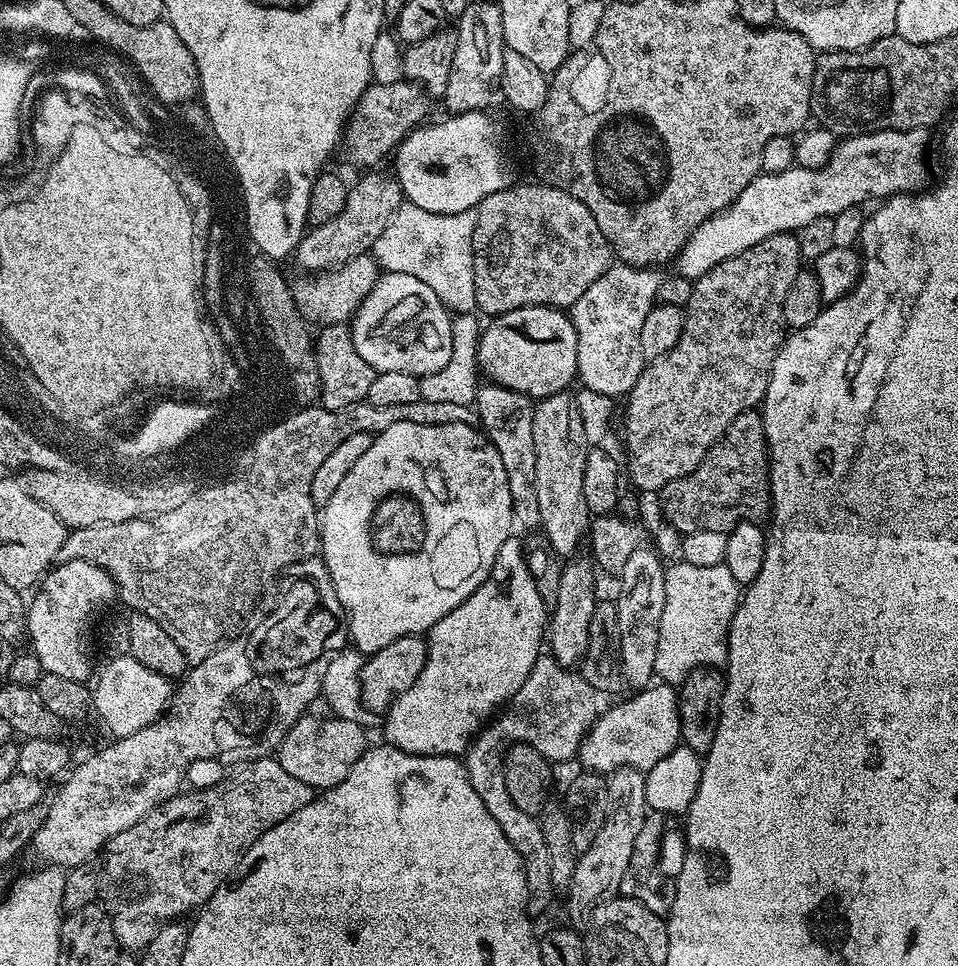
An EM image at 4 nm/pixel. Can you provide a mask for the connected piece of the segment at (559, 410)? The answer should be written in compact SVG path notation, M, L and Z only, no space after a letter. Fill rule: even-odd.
M559 392L553 396L543 397L533 407L532 413L534 414L534 454L536 455L534 490L538 494L540 528L542 533L544 532L545 538L548 539L547 547L557 557L572 558L577 555L576 547L580 543L585 543L590 532L590 513L586 499L586 473L590 445L583 429L579 408L575 399L568 392Z

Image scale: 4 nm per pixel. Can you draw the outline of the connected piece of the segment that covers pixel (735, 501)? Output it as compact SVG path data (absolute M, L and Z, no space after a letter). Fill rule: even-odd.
M749 410L738 414L738 418L734 418L734 422L730 422L730 426L722 434L722 438L712 447L706 454L706 458L702 458L700 465L689 476L683 476L680 480L674 482L666 482L666 486L660 489L658 493L658 499L660 499L660 508L664 511L662 514L663 519L668 521L681 534L687 534L690 532L697 532L698 530L718 530L719 532L727 532L729 528L733 528L735 524L740 523L742 520L750 520L753 522L760 522L769 515L770 505L772 502L772 491L768 488L768 443L764 441L764 417L759 411Z

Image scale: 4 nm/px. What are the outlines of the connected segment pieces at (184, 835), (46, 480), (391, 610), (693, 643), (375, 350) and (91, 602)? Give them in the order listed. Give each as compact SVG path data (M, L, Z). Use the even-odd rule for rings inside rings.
M276 758L245 760L229 772L232 773L225 780L201 792L185 791L170 797L153 812L148 812L137 824L122 830L108 841L103 853L102 884L105 889L113 888L113 892L103 893L102 904L114 926L116 941L121 949L143 950L150 938L162 930L162 926L179 921L187 912L192 914L203 908L214 890L218 890L218 886L228 879L246 850L258 842L263 832L294 814L294 810L302 810L302 806L314 798L313 788L288 774Z
M29 467L26 474L26 487L28 493L42 506L54 510L65 528L85 528L86 526L98 526L99 524L113 524L114 522L126 522L137 519L138 510L142 507L139 495L129 496L124 493L119 483L100 482L92 477L92 474L83 474L75 477L69 474L58 474L49 468Z
M394 422L394 426L386 426L386 430L373 435L370 450L366 450L366 454L362 454L362 458L358 458L358 462L354 462L354 466L350 466L346 478L342 478L341 484L338 485L338 490L334 490L334 494L330 494L328 501L322 505L322 511L318 516L320 522L320 546L318 552L323 559L326 570L330 574L330 582L334 586L336 597L339 598L348 617L348 630L353 641L380 640L376 642L387 642L397 640L403 636L419 636L427 633L428 629L433 628L442 618L446 618L446 614L450 614L450 610L462 606L462 602L466 602L466 598L470 598L470 594L474 594L474 590L478 590L478 586L482 586L482 582L487 578L494 566L494 558L498 558L498 550L502 550L502 542L506 542L513 535L514 517L512 503L510 502L510 482L506 482L506 470L502 466L502 458L498 458L498 450L488 441L483 431L476 426L471 428L470 424L465 422L463 424L443 424L442 426L418 426L418 422Z
M672 562L665 567L664 577L666 578L666 606L662 609L662 622L658 626L658 658L654 658L654 666L656 667L656 676L663 683L678 686L690 675L695 668L707 668L709 666L720 666L727 661L728 658L728 627L736 613L736 607L740 605L742 595L742 586L734 578L734 574L730 574L730 570L724 563L718 566L690 566L683 562Z
M384 272L350 321L354 350L376 373L402 370L402 374L419 377L434 374L450 362L452 319L426 282L410 278L410 274Z
M66 560L44 573L34 595L26 608L26 636L32 639L31 651L42 662L45 672L87 681L87 676L93 675L92 640L88 635L96 624L96 615L117 599L116 583L105 568L94 566L94 562Z

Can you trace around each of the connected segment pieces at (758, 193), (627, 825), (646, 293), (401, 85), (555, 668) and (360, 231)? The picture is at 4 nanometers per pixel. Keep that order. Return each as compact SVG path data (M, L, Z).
M911 128L910 130L882 130L881 132L846 136L837 143L828 161L820 168L794 166L778 174L755 176L750 186L746 186L746 190L742 190L742 194L734 198L729 208L716 212L709 220L702 222L694 230L692 237L684 243L684 249L674 261L675 267L680 267L677 268L679 275L694 282L699 276L706 274L714 266L718 266L718 262L734 254L742 254L742 250L750 250L750 246L758 246L758 242L774 234L795 233L802 226L806 226L806 222L814 222L814 218L834 217L842 210L866 205L867 200L883 202L889 196L897 196L900 192L923 189L929 183L928 164L924 161L924 151L928 148L928 135L930 135L929 129Z
M629 767L619 768L607 777L606 822L602 822L602 830L598 830L598 838L590 842L590 850L579 853L574 878L566 889L567 923L577 930L587 929L594 910L598 910L598 906L602 906L620 892L624 876L630 866L630 858L634 854L634 842L638 839L638 830L642 830L644 817L650 811L646 802L644 777L643 771Z
M613 263L612 267L574 302L570 309L572 325L578 334L578 370L579 383L585 388L597 391L598 394L611 398L627 397L632 387L638 382L646 363L642 354L642 322L646 322L646 314L657 303L656 294L662 279L655 267L633 268L631 264Z
M410 80L369 84L362 98L358 98L358 102L352 107L352 113L348 115L342 137L342 153L344 152L350 163L362 168L360 170L371 169L371 164L378 163L387 152L388 155L395 153L400 143L429 119L428 111L432 104L433 97Z
M541 654L534 662L526 682L522 682L522 686L499 713L500 721L497 724L489 723L468 745L468 751L462 756L470 786L474 786L478 798L482 798L482 806L490 810L490 818L502 826L502 834L506 834L510 846L514 846L514 850L518 850L524 860L528 911L532 914L544 912L552 904L554 885L550 854L546 854L546 838L542 838L539 819L518 810L518 806L510 802L510 794L506 794L502 745L505 742L529 744L549 762L568 760L571 756L573 759L579 753L584 736L598 717L596 700L598 693L585 682L579 671L563 668L551 654Z
M374 173L361 175L364 177L349 187L346 204L339 215L305 233L294 253L294 260L304 269L312 270L314 274L332 271L371 251L378 235L386 228L386 222L404 202L403 192L391 175Z

